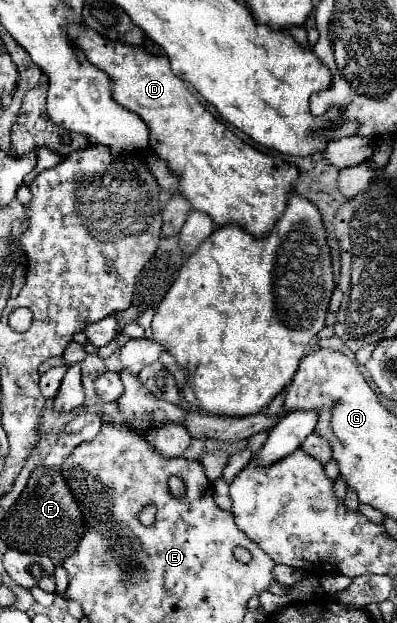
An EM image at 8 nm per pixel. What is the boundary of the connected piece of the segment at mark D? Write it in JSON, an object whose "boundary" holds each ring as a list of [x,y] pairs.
{"boundary":[[[69,26],[67,32],[69,32],[69,38],[85,52],[87,60],[111,76],[113,98],[123,108],[135,112],[147,124],[155,152],[167,162],[167,166],[173,172],[177,172],[181,176],[181,186],[179,186],[181,194],[189,200],[189,204],[195,210],[209,214],[217,226],[237,224],[237,226],[245,228],[249,234],[255,234],[255,238],[263,238],[273,230],[277,220],[283,216],[283,212],[287,208],[287,200],[295,192],[295,184],[299,180],[299,170],[293,164],[251,148],[241,138],[237,138],[231,130],[227,130],[189,92],[185,82],[179,80],[171,72],[167,56],[155,56],[155,54],[145,52],[143,48],[109,42],[101,34],[91,32],[87,26]]]}

